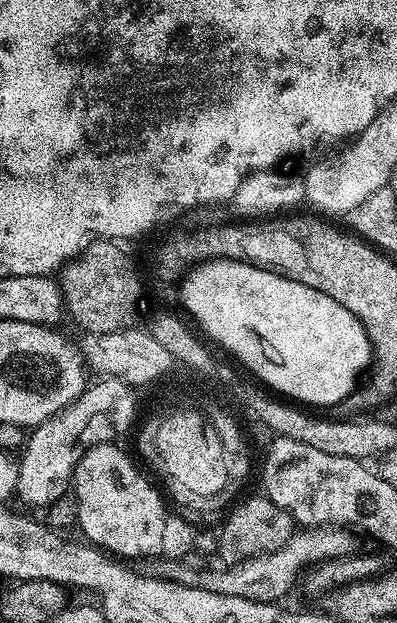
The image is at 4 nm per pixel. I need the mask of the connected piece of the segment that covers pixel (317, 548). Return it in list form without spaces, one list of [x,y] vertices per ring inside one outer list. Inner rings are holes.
[[[309,528],[296,531],[281,549],[223,568],[227,570],[208,568],[199,573],[185,568],[179,560],[151,560],[146,563],[145,570],[152,578],[166,579],[181,586],[199,586],[200,589],[215,592],[217,595],[241,596],[243,599],[253,599],[257,602],[276,603],[282,601],[281,598],[292,590],[299,573],[300,576],[304,573],[303,568],[308,569],[319,565],[320,562],[350,557],[357,548],[352,537],[354,535],[350,531],[341,528]]]

